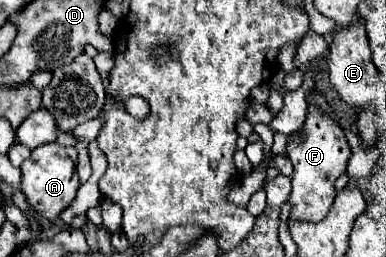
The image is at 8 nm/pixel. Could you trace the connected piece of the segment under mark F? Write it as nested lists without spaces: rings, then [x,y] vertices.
[[[310,104],[308,114],[304,120],[304,126],[298,132],[300,140],[290,142],[286,146],[286,156],[290,158],[294,166],[294,176],[292,176],[292,194],[288,202],[294,206],[290,218],[296,220],[322,220],[326,218],[334,196],[336,188],[334,182],[340,174],[344,174],[348,158],[350,158],[350,146],[344,136],[344,130],[318,106]]]

